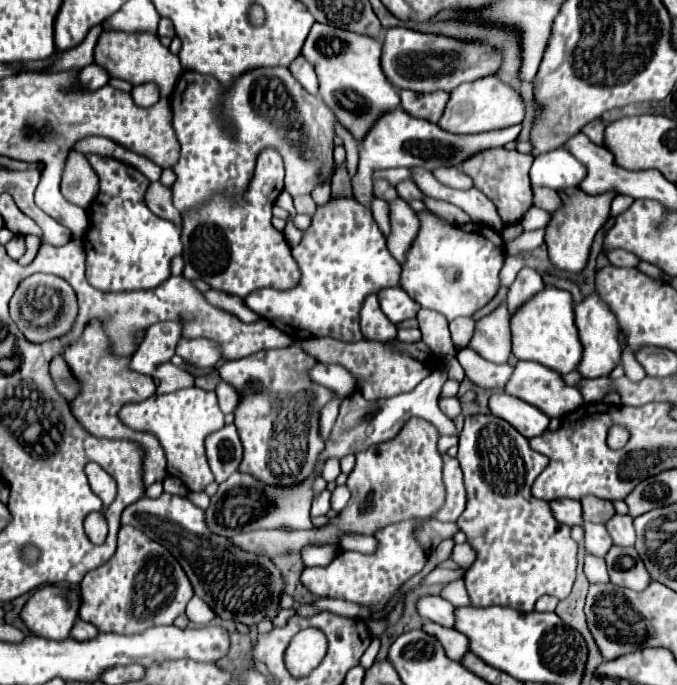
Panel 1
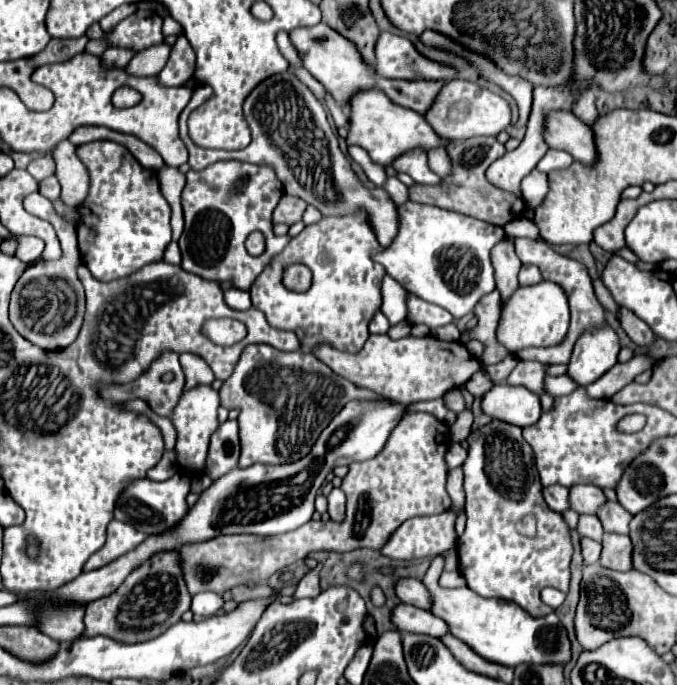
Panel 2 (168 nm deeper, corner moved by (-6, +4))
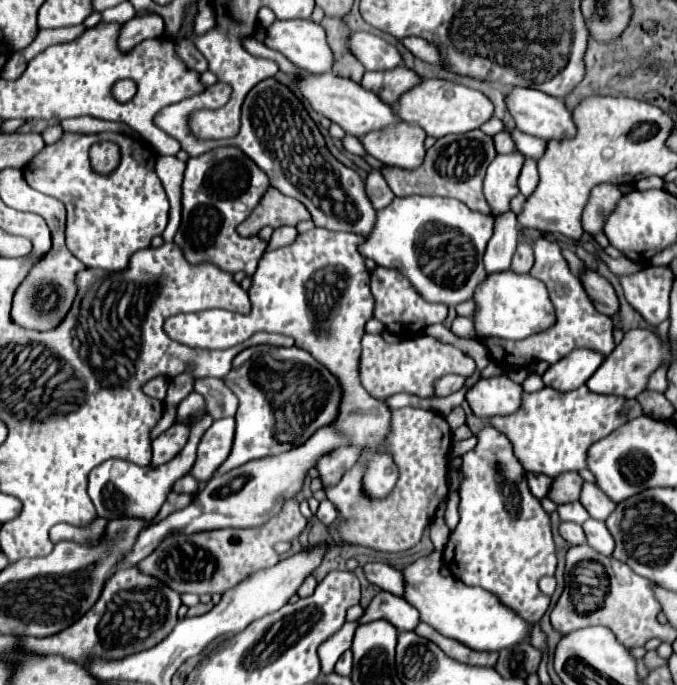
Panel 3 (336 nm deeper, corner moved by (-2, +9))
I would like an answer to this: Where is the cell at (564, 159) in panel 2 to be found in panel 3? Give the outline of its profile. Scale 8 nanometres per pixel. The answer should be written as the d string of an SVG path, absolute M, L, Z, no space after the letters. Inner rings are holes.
M513 129L513 131L509 131L509 133L511 133L511 137L513 137L517 149L519 149L525 157L531 157L531 159L535 159L535 161L539 161L539 159L543 157L543 153L545 153L545 149L547 149L547 143L545 143L543 139L533 137L533 135L525 135L525 133L521 133L519 129Z

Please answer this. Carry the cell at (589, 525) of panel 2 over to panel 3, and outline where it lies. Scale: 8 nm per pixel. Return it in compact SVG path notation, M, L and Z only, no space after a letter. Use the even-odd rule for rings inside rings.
M579 501L569 503L569 505L559 505L557 513L559 513L561 521L573 521L573 523L577 523L577 525L583 525L583 521L589 519L587 509L585 509Z

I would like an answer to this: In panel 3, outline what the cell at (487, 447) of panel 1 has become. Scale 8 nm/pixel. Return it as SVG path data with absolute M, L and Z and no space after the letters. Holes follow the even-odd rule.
M485 425L477 433L477 447L469 453L465 453L461 459L461 485L459 485L459 525L449 535L449 541L443 551L443 563L449 567L449 571L461 579L465 585L483 587L491 593L495 593L503 605L511 607L515 613L519 613L525 621L537 623L543 613L549 609L549 597L537 591L537 583L541 577L553 577L557 567L557 553L555 543L551 535L551 519L549 513L541 507L539 499L535 499L527 487L527 475L523 465L519 465L519 459L515 457L511 443L503 433L499 433L495 427Z

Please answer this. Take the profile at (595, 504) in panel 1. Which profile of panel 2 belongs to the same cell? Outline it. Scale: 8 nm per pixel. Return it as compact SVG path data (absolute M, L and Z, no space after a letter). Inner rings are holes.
M579 484L569 488L569 504L577 514L595 514L605 504L605 496L595 484Z

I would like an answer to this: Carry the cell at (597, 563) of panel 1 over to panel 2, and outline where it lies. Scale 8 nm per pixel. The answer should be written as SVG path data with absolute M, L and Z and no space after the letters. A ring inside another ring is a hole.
M581 538L581 552L585 558L585 564L591 562L599 562L599 554L601 554L601 544L591 540L591 538Z

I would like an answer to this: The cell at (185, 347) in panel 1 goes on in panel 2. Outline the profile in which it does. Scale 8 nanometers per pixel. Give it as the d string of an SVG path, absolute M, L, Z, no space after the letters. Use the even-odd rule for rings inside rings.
M181 354L179 356L183 374L185 374L185 390L191 390L195 386L201 384L211 384L215 380L211 368L207 366L207 362L195 354Z

